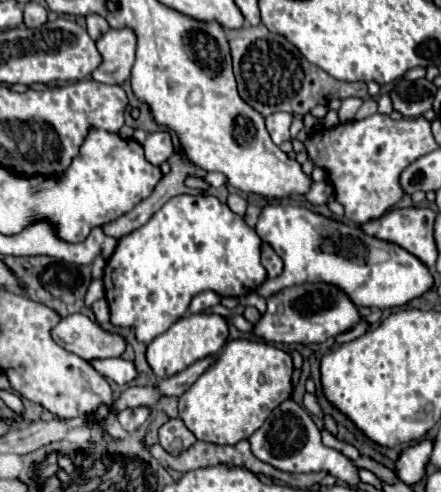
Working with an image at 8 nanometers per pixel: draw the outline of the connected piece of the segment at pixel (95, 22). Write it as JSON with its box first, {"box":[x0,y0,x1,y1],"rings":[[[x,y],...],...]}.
{"box":[86,16,110,40],"rings":[[[88,16],[86,24],[88,24],[88,34],[92,40],[98,40],[104,32],[110,30],[110,26],[106,24],[106,20],[102,20],[102,16]]]}

